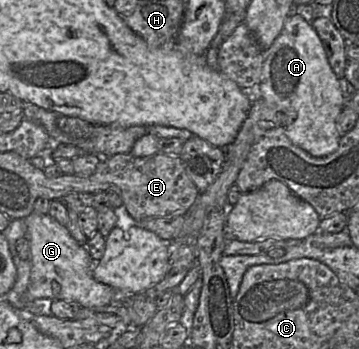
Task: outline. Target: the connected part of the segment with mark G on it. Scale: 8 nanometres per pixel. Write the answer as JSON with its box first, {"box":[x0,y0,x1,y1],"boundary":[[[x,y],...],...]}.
{"box":[24,211,116,308],"boundary":[[[34,211],[25,217],[24,221],[31,250],[31,273],[25,301],[40,298],[76,301],[86,308],[112,303],[116,291],[94,279],[92,272],[95,261],[91,258],[87,246],[80,245],[66,226],[59,224],[48,214]]]}

